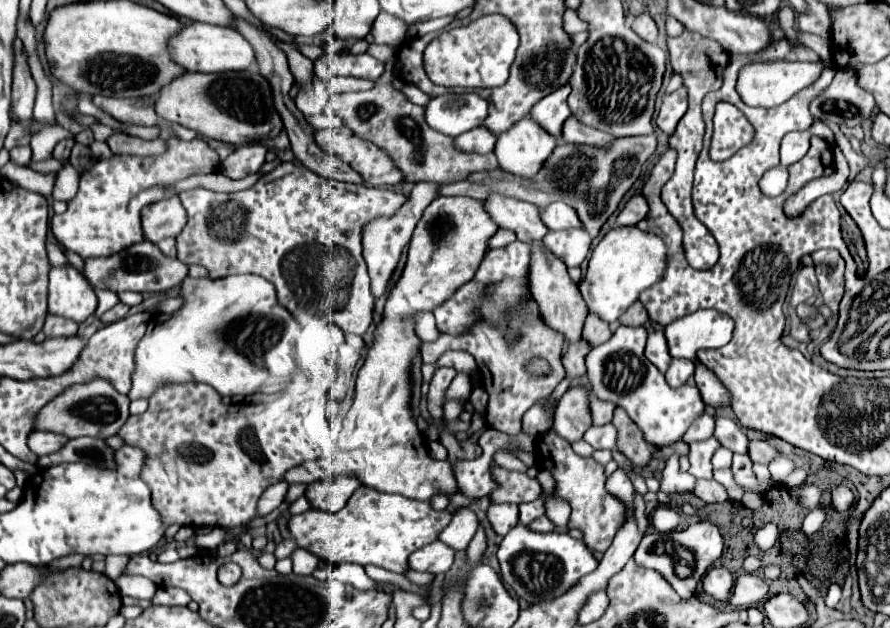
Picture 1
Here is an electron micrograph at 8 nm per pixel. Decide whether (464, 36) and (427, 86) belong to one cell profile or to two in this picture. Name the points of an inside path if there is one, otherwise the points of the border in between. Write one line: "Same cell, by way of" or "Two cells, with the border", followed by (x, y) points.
Two cells, with the border (433, 83), (426, 74), (423, 63), (423, 54), (429, 43), (431, 43), (431, 41), (435, 39), (435, 37), (438, 36), (439, 33)

